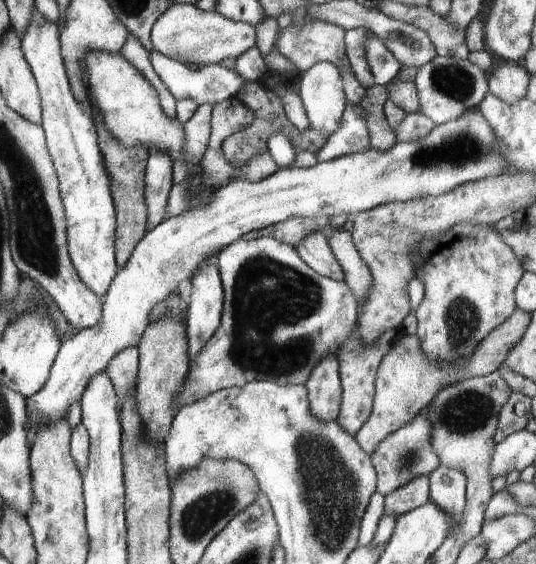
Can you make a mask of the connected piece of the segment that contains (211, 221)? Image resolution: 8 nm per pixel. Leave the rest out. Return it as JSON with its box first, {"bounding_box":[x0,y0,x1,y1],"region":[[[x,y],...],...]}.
{"bounding_box":[26,108,508,431],"region":[[[475,108],[459,118],[436,126],[424,139],[409,143],[398,142],[387,152],[371,148],[362,153],[340,156],[332,161],[318,162],[312,168],[282,168],[256,183],[236,179],[224,187],[216,188],[207,205],[181,211],[177,216],[164,220],[139,241],[127,264],[113,277],[102,301],[102,317],[99,324],[83,328],[80,333],[63,340],[43,388],[26,398],[30,428],[38,431],[40,427],[53,425],[65,419],[70,406],[80,402],[90,378],[105,370],[114,354],[128,346],[137,346],[149,326],[148,316],[153,305],[160,303],[172,290],[177,289],[181,280],[191,279],[193,272],[198,268],[197,265],[205,258],[216,256],[223,247],[238,241],[243,235],[293,217],[357,214],[393,201],[434,197],[464,182],[506,174],[507,169],[508,163],[498,154],[498,142],[487,119]]]}

